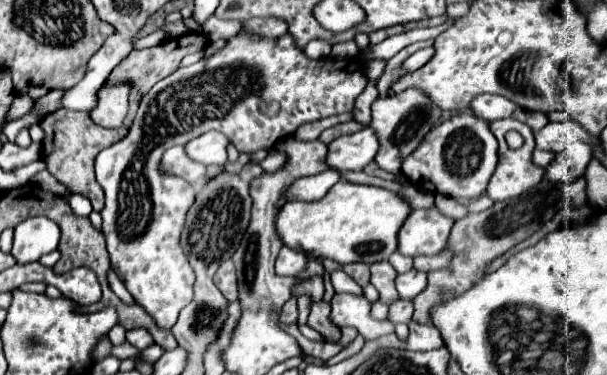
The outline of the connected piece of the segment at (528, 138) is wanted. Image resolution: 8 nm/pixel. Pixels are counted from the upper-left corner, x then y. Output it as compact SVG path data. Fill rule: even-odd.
M506 118L506 120L494 120L494 122L490 122L490 130L492 130L492 134L494 134L496 140L498 140L498 166L496 166L496 170L494 170L492 178L490 178L490 182L488 182L486 194L488 194L494 202L498 202L498 200L514 198L514 196L518 196L518 194L530 190L532 186L536 186L536 184L544 178L544 168L540 168L540 166L536 166L536 164L532 162L532 152L534 152L536 144L534 144L534 134L532 134L530 126L526 126L526 124L522 124L522 122L514 120L514 118ZM510 130L516 130L516 132L522 134L524 146L522 146L520 150L510 150L510 148L506 146L504 134L510 132Z

